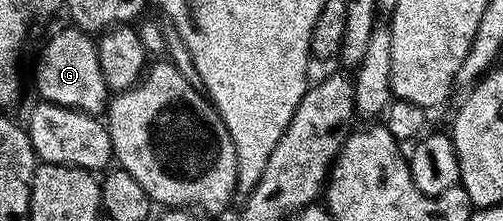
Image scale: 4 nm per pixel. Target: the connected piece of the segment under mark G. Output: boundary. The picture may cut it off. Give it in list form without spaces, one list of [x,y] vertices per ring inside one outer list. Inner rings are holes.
[[[67,24],[57,31],[41,50],[35,72],[35,84],[42,101],[68,106],[78,111],[100,115],[110,101],[109,86],[105,83],[106,67],[97,55],[97,42],[86,31]]]

